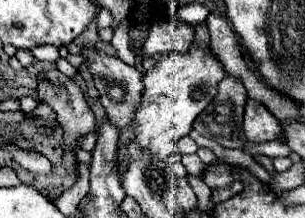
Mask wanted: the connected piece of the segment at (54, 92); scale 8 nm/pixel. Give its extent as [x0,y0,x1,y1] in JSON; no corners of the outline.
[38,68,96,172]

